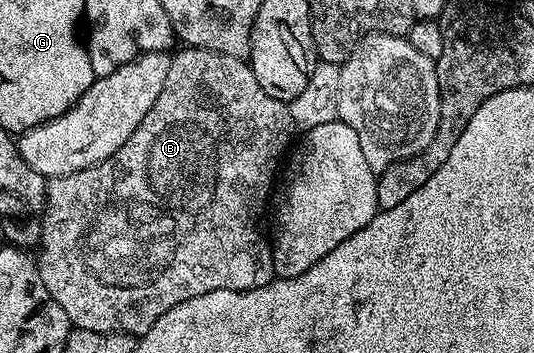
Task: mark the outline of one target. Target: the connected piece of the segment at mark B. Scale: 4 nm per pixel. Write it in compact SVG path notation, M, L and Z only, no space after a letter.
M179 49L171 56L171 68L167 70L167 79L163 82L163 91L159 91L159 99L155 99L151 111L143 115L143 123L131 131L131 139L127 139L119 151L115 151L106 161L83 171L48 178L43 198L45 214L39 217L41 241L35 260L43 287L47 287L47 291L51 291L51 299L55 299L55 303L67 311L67 319L73 329L140 335L153 326L159 315L171 311L171 307L187 299L195 299L195 295L207 295L207 291L220 289L254 289L274 280L273 246L266 230L265 233L261 230L261 216L264 213L266 216L265 200L269 197L269 188L272 185L274 188L279 166L295 141L295 126L289 105L279 99L271 99L271 95L259 87L259 79L255 79L248 60L210 49Z

